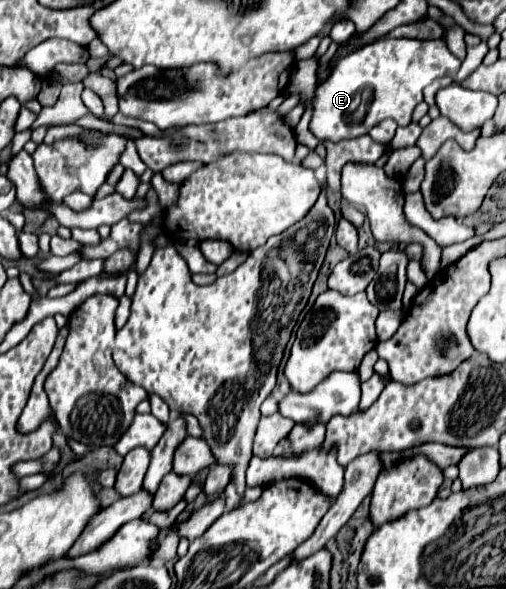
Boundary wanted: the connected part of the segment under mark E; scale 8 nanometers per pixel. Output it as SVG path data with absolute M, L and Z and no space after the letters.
M399 38L399 40L381 40L369 46L363 46L361 50L355 50L353 54L339 60L333 74L325 82L319 84L315 90L315 98L311 102L313 116L309 130L315 134L319 142L339 142L345 138L357 138L361 134L367 134L377 122L385 118L393 118L399 126L411 124L411 114L415 106L423 100L423 88L431 84L433 80L441 76L451 76L459 70L461 60L455 58L449 50L445 40L413 40L413 38Z

